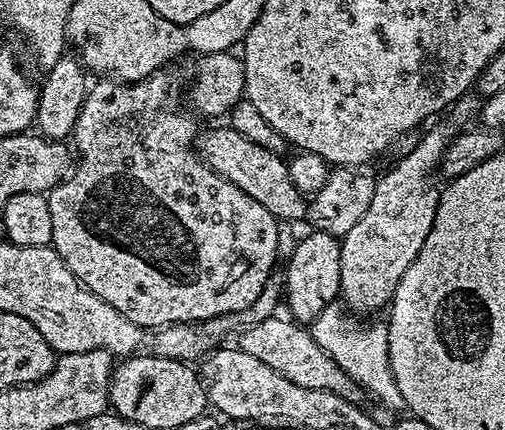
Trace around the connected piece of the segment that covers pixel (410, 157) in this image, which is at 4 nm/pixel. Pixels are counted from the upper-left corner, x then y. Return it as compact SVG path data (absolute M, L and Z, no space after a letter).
M450 131L422 133L415 148L400 155L398 162L382 178L376 179L367 212L340 239L339 298L346 307L349 305L361 314L369 314L372 310L384 311L392 303L395 288L399 280L403 280L403 272L407 272L415 256L419 256L419 248L423 248L423 240L427 240L435 224L441 190L433 173L438 173L450 141Z

